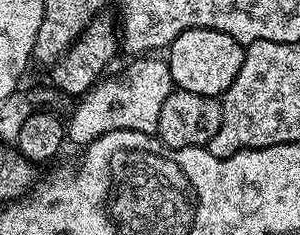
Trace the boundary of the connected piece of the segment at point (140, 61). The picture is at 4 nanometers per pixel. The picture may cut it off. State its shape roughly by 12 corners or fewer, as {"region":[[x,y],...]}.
{"region":[[143,56],[77,101],[67,139],[155,133],[174,90],[169,66]]}

